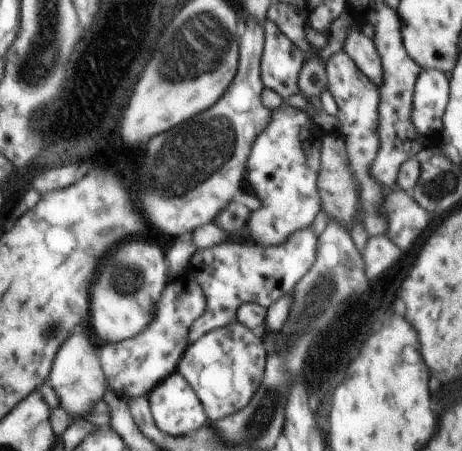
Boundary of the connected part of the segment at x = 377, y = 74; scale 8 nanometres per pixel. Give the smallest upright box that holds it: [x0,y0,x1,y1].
[343,30,383,87]

